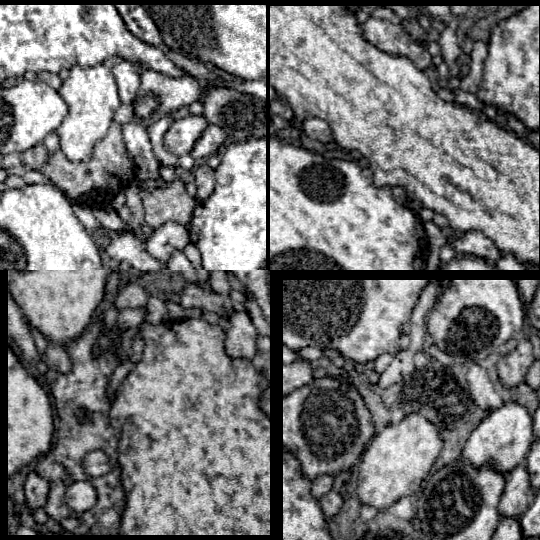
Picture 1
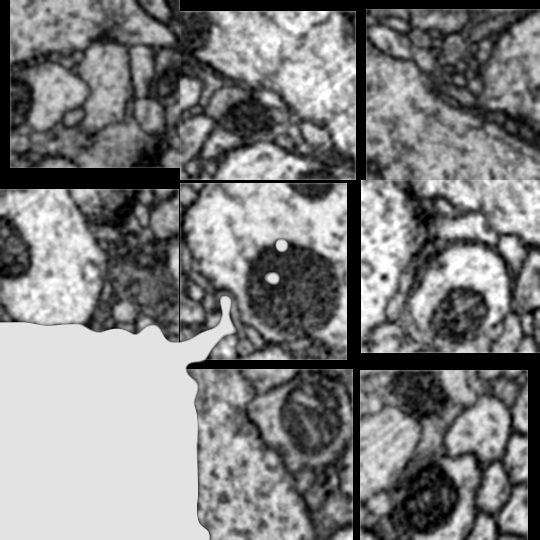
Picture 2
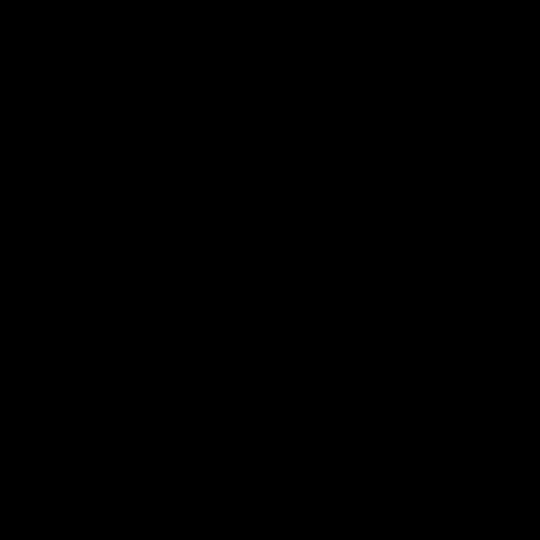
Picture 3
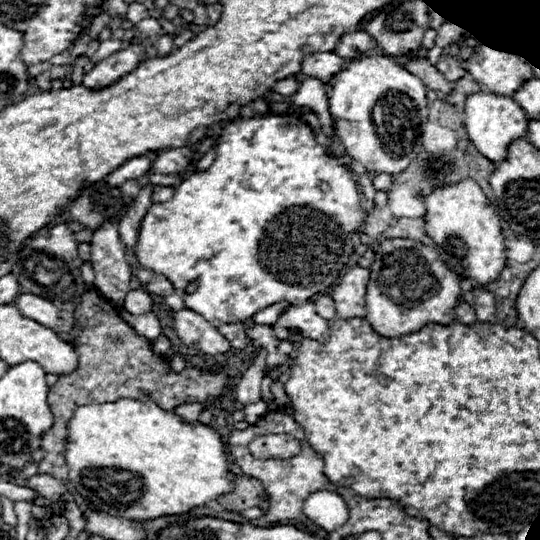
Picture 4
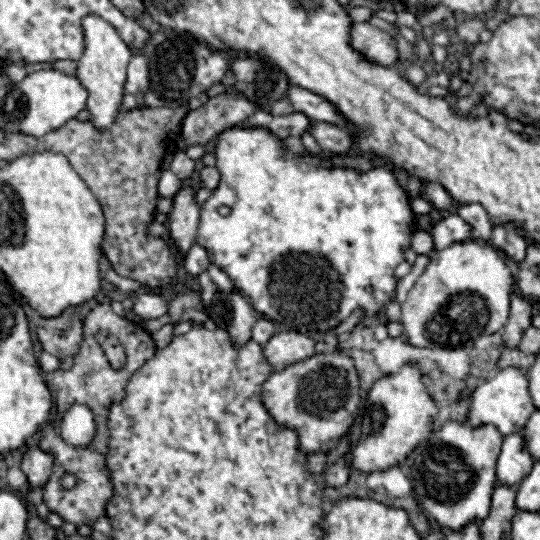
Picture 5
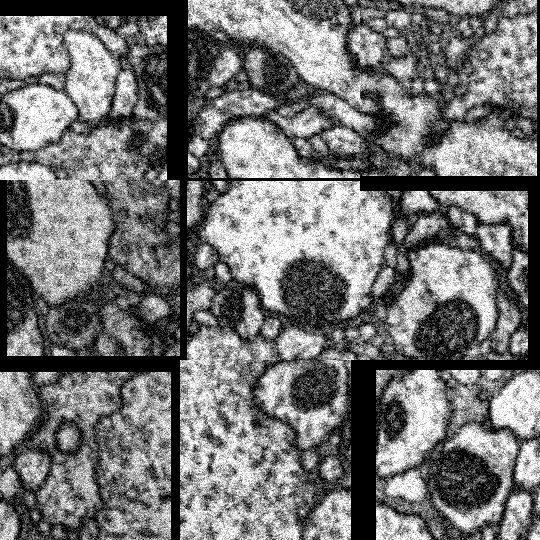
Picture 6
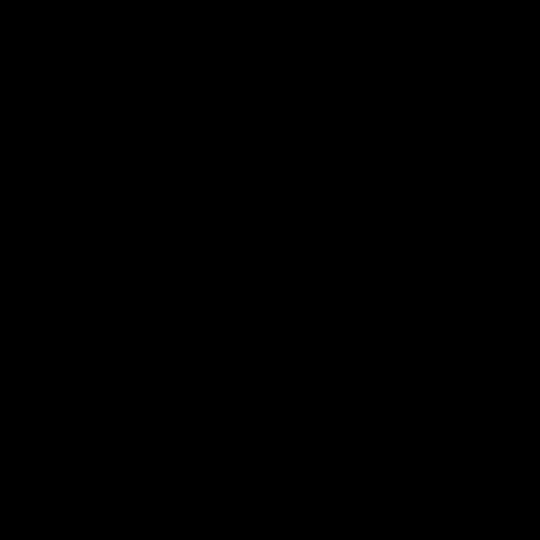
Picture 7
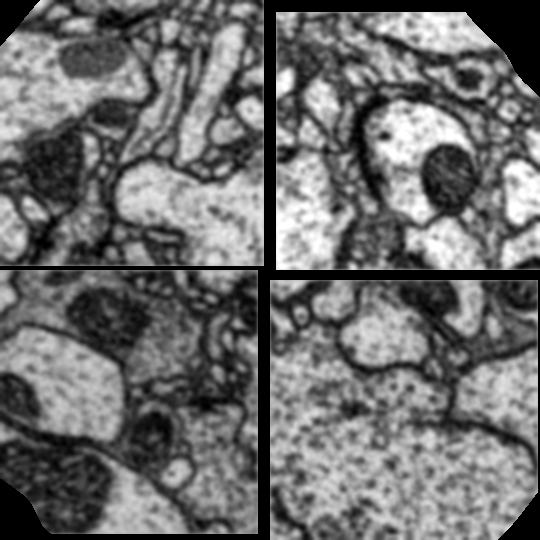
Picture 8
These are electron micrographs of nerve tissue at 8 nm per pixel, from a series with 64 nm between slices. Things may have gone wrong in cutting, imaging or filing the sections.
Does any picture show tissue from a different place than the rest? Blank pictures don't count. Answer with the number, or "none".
none

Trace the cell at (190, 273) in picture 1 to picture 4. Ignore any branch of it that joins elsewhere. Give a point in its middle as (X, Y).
(200, 333)

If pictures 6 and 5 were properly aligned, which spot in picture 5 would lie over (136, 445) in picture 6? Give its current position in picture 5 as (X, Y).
(145, 434)

